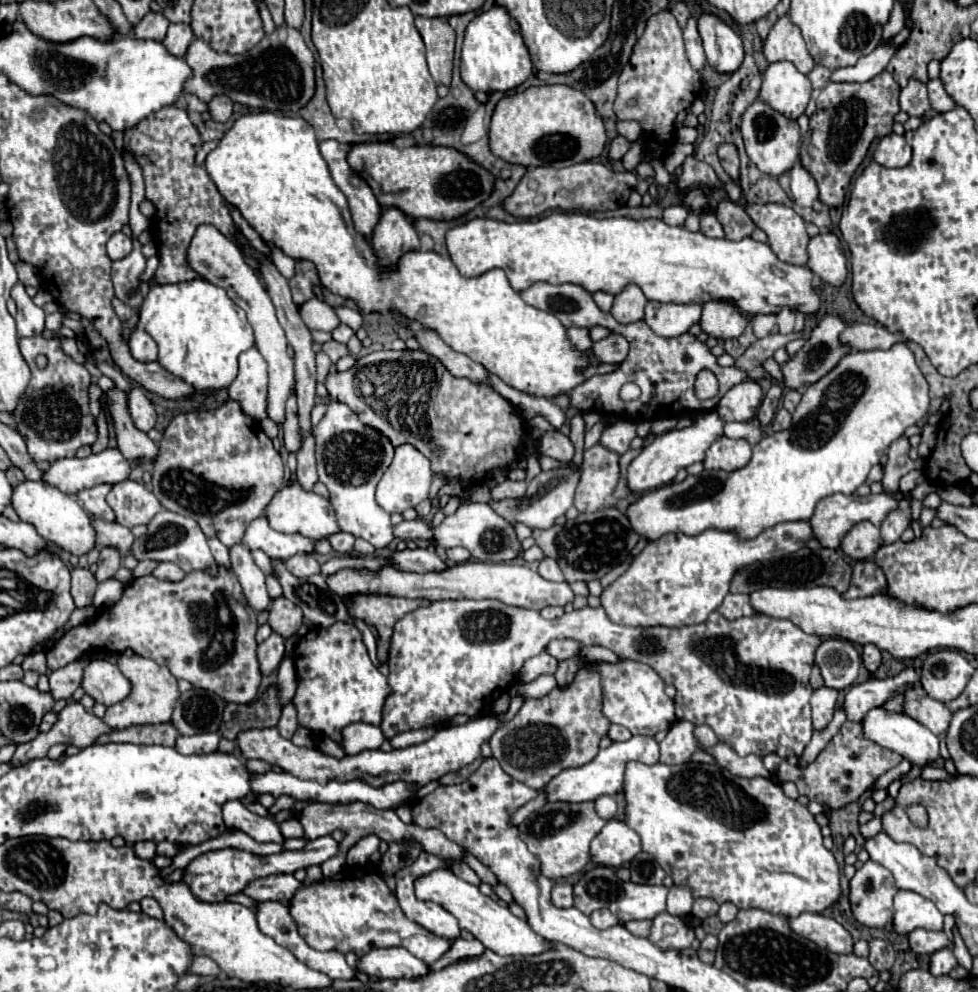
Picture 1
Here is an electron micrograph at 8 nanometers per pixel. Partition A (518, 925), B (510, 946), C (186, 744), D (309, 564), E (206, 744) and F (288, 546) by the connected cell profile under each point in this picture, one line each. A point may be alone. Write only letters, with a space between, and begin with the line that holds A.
A B
C E
D
F

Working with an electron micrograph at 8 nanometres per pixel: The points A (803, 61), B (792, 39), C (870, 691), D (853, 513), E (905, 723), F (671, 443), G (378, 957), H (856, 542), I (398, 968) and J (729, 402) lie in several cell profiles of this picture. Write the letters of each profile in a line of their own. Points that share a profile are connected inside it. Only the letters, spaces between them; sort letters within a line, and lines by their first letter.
A B
C
D
E
F
G I
H
J

